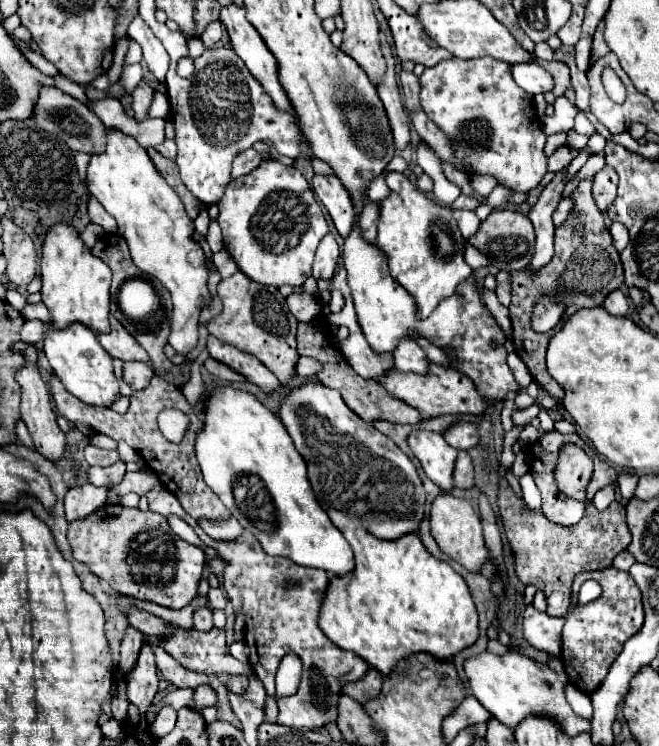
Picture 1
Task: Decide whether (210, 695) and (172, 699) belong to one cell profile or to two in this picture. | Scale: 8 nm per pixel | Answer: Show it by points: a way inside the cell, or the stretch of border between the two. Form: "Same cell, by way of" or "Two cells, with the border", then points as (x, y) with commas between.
Two cells, with the border (191, 707), (194, 699), (195, 690)

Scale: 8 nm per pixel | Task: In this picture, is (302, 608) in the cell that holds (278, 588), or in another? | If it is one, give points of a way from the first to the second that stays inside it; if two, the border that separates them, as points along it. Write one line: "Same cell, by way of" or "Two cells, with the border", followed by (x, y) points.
Same cell, by way of (283, 608)

